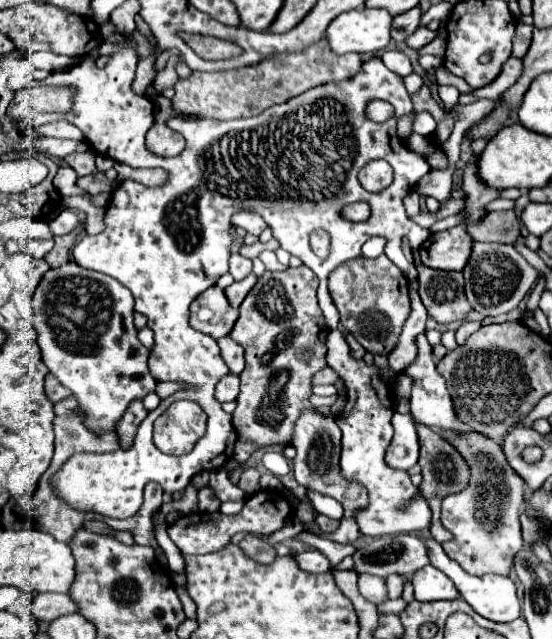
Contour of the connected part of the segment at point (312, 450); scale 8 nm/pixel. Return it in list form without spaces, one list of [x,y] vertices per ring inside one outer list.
[[[314,410],[302,412],[300,418],[296,420],[296,426],[294,426],[294,434],[292,434],[290,444],[296,448],[296,456],[294,456],[294,476],[296,476],[298,484],[302,484],[304,488],[322,492],[326,496],[332,496],[332,498],[340,500],[340,504],[344,506],[344,518],[340,520],[338,530],[334,530],[334,532],[322,532],[316,524],[304,524],[304,528],[310,530],[310,532],[314,532],[314,534],[318,534],[318,536],[322,536],[322,538],[326,538],[326,540],[330,540],[330,542],[336,542],[336,544],[352,544],[352,542],[356,542],[358,536],[360,536],[360,530],[356,528],[354,514],[360,508],[366,508],[368,496],[366,496],[366,488],[362,488],[356,482],[344,480],[340,476],[340,472],[338,472],[340,428],[336,424],[336,418],[334,416],[326,416],[322,412],[314,412]]]

